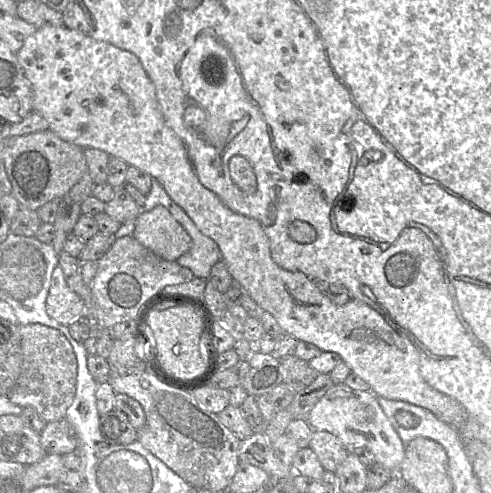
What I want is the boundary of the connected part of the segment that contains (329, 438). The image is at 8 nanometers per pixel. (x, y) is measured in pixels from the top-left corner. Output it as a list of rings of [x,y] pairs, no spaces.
[[[313,430],[309,448],[314,451],[323,468],[334,473],[349,453],[349,449],[336,436],[327,431]]]

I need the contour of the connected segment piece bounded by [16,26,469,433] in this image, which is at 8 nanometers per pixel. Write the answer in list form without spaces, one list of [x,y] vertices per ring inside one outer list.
[[[45,26],[37,28],[25,40],[16,56],[32,86],[32,110],[48,122],[48,129],[64,141],[81,148],[103,150],[110,157],[117,157],[157,179],[199,231],[218,245],[221,260],[224,261],[234,282],[240,284],[265,312],[270,313],[287,335],[299,341],[312,343],[323,352],[335,352],[340,355],[351,372],[366,381],[377,397],[421,406],[461,433],[461,428],[469,419],[465,407],[423,379],[415,348],[402,338],[378,311],[355,298],[351,298],[344,305],[337,305],[324,293],[321,285],[305,274],[280,267],[271,256],[269,239],[261,224],[254,218],[232,211],[214,192],[201,184],[184,143],[164,119],[154,84],[134,54],[65,26]]]

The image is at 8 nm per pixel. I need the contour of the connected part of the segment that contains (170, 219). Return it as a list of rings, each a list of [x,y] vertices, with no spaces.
[[[162,205],[137,216],[132,236],[154,254],[169,261],[176,261],[192,246],[186,230]]]

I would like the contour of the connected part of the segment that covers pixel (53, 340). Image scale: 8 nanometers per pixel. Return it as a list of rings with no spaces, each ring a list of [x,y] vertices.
[[[51,322],[51,325],[20,325],[19,333],[22,371],[8,399],[21,408],[35,409],[46,423],[64,419],[74,400],[77,384],[78,363],[71,345],[66,340],[71,335],[58,322]]]

